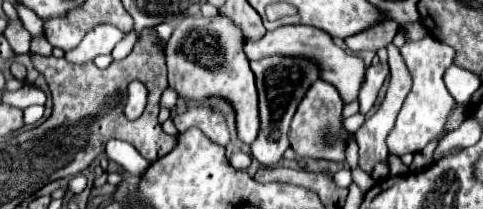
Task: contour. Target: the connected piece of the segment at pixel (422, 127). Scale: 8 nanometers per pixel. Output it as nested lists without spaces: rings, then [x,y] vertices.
[[[427,36],[419,42],[405,44],[401,48],[401,56],[413,78],[413,86],[411,86],[411,92],[407,94],[403,108],[397,116],[397,122],[386,140],[389,152],[397,154],[397,156],[407,153],[417,154],[416,151],[421,151],[425,145],[433,142],[437,136],[441,136],[447,130],[449,114],[455,110],[455,102],[443,84],[445,70],[455,64],[453,48],[447,44],[441,44],[433,36]]]

